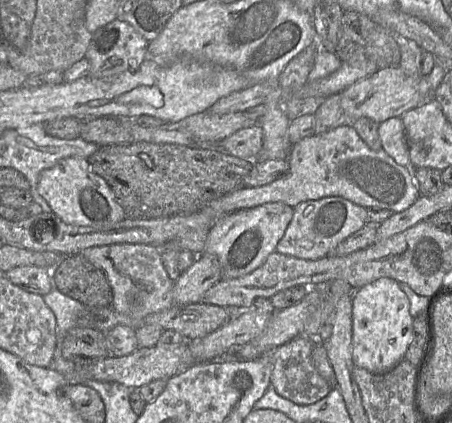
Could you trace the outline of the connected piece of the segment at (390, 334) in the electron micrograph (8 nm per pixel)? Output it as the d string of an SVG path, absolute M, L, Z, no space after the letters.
M380 278L354 290L352 298L353 340L352 357L355 366L374 374L394 369L403 359L413 339L413 321L410 301L392 278Z

